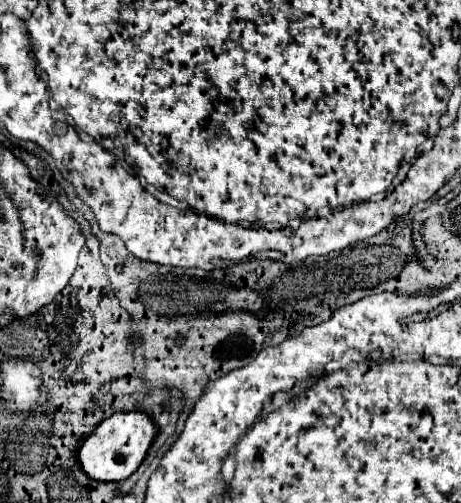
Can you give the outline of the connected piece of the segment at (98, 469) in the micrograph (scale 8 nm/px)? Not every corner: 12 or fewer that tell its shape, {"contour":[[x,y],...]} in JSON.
{"contour":[[115,413],[81,445],[95,481],[125,481],[159,435],[147,413]]}

